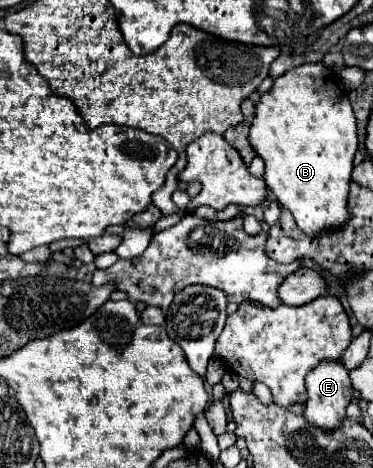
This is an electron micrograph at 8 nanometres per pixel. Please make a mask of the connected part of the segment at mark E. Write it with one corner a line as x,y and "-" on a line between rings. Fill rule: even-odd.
324,359
320,365
316,365
306,375
306,389
308,389
308,401
306,401
306,419
322,429
334,429
340,425
340,421
346,417
344,409
352,399
352,383
350,383
350,371
342,363
342,359

